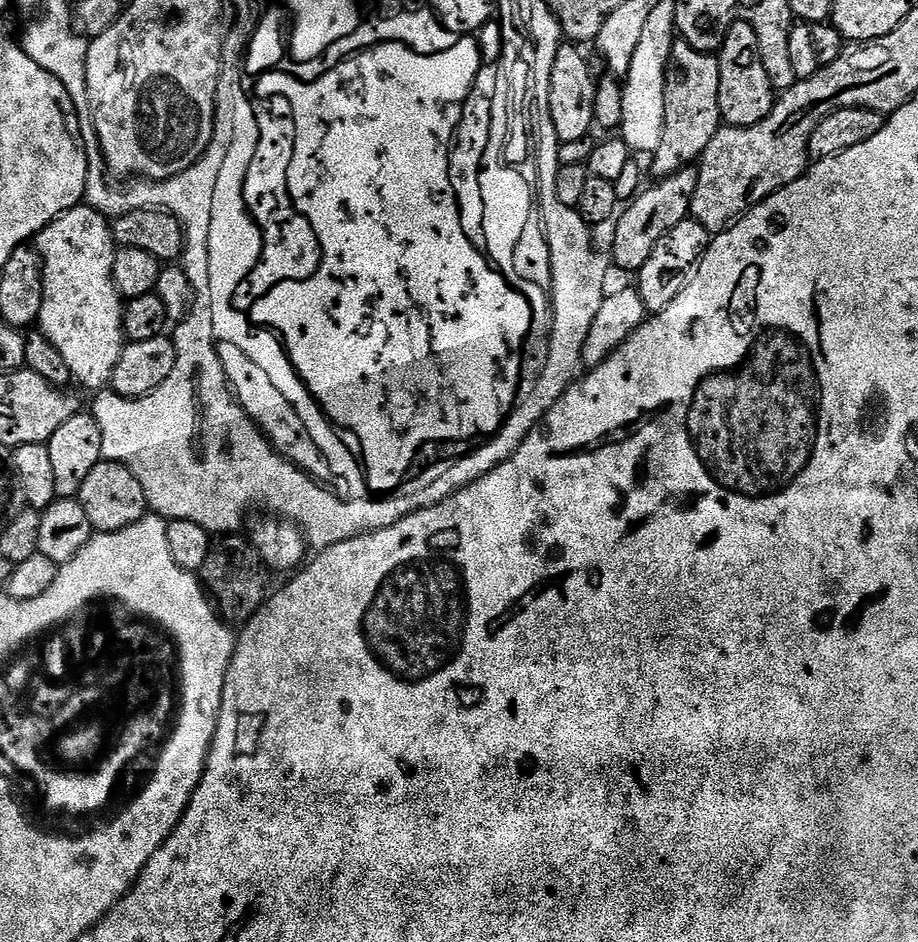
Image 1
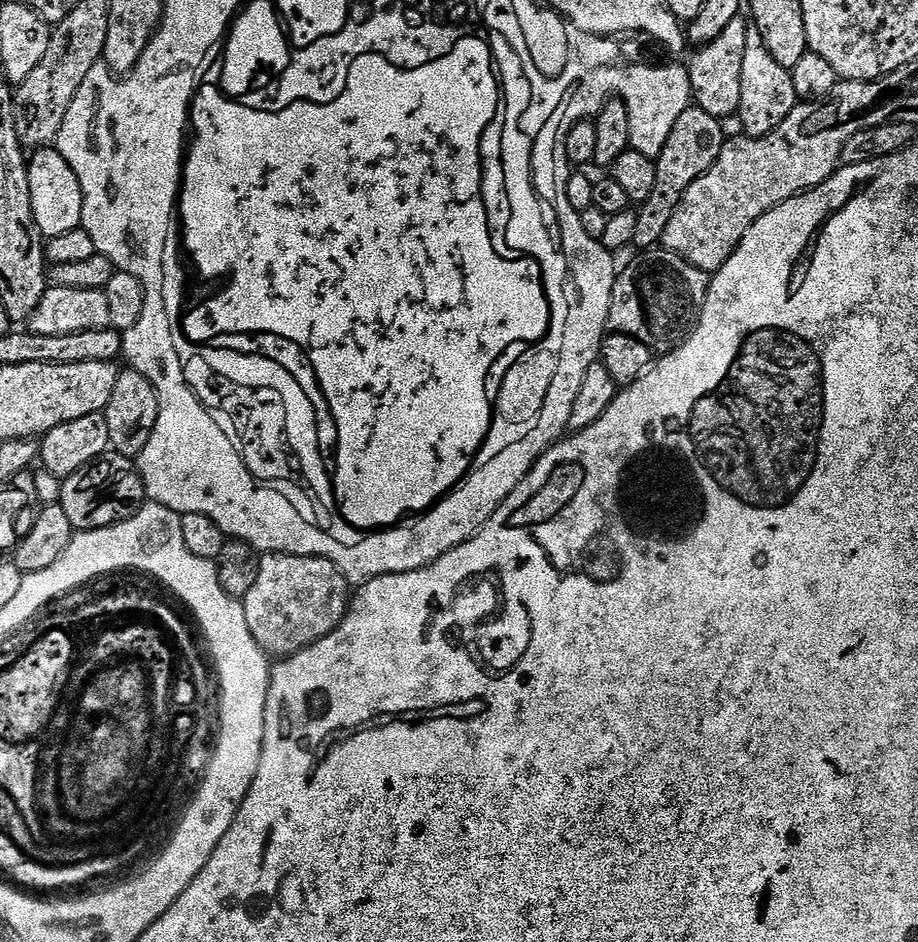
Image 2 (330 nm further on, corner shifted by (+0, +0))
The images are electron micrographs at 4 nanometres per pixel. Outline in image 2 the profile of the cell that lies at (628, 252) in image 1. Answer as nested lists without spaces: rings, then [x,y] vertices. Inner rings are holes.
[[[695,106],[688,107],[678,117],[678,122],[674,122],[674,130],[670,130],[670,138],[666,138],[666,146],[662,146],[662,154],[656,160],[658,175],[654,177],[654,191],[636,212],[638,227],[634,229],[632,244],[638,246],[637,249],[652,250],[660,244],[662,234],[666,234],[666,225],[674,218],[674,210],[678,210],[678,202],[682,202],[686,190],[690,190],[690,186],[714,166],[718,154],[722,154],[726,139],[724,127],[721,121],[706,114],[706,110]]]

